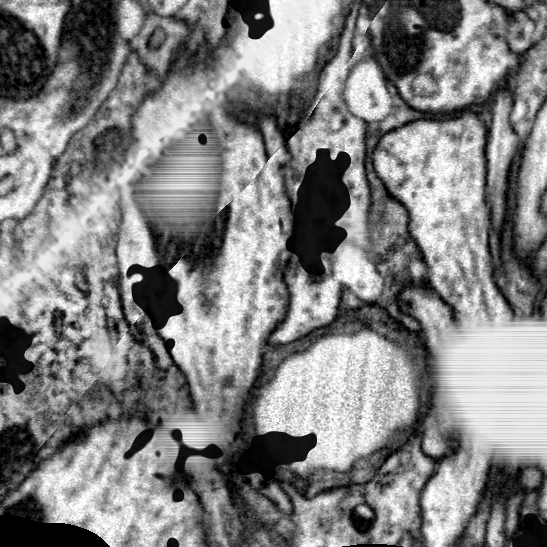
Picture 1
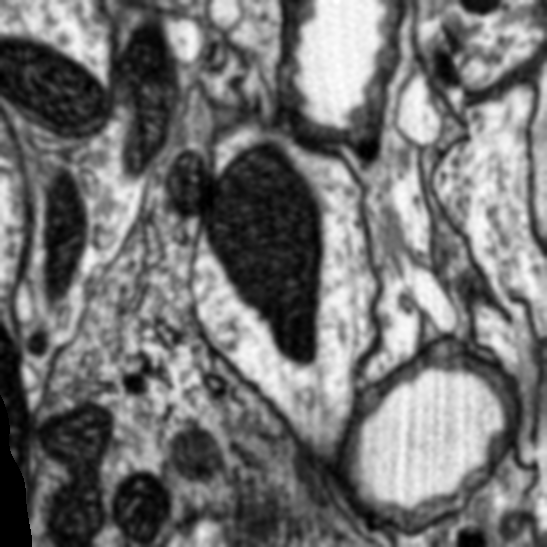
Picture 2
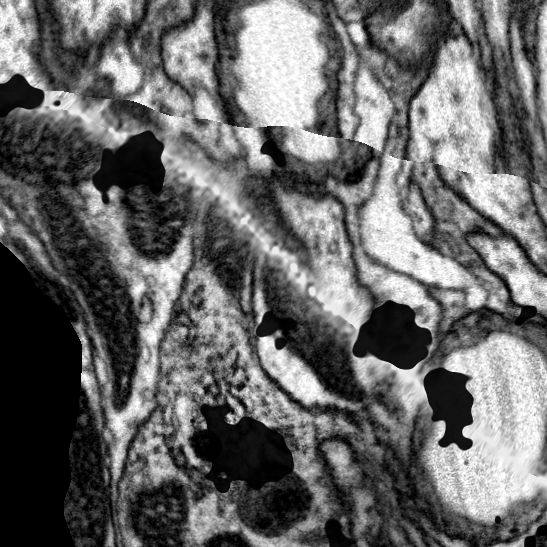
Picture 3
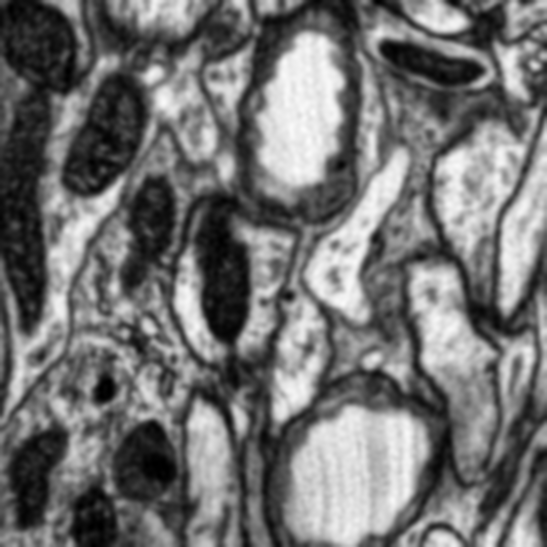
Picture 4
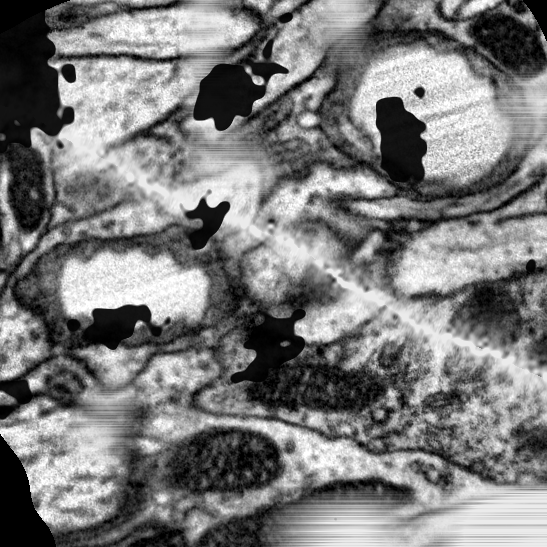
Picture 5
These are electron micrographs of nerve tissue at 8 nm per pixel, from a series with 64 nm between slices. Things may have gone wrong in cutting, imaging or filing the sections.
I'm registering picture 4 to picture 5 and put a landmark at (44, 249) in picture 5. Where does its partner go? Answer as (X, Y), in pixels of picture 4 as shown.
(354, 52)

